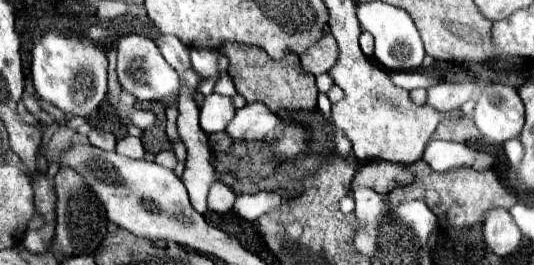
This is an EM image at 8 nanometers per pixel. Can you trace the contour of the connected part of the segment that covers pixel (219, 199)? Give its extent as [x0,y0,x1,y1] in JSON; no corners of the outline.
[208,181,236,213]

